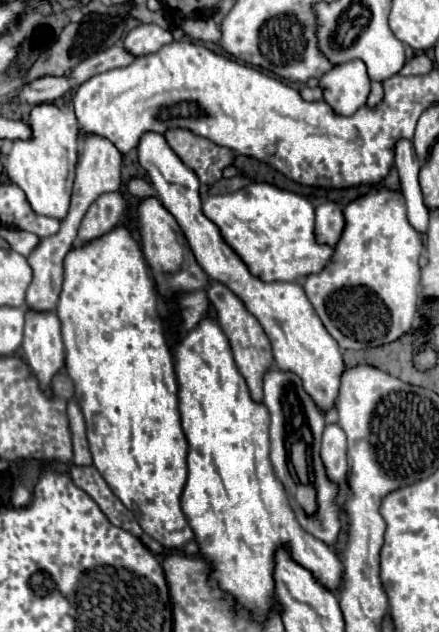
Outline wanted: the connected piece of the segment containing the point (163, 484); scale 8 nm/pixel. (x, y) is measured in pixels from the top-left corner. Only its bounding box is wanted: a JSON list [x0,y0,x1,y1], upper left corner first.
[56,225,194,549]

